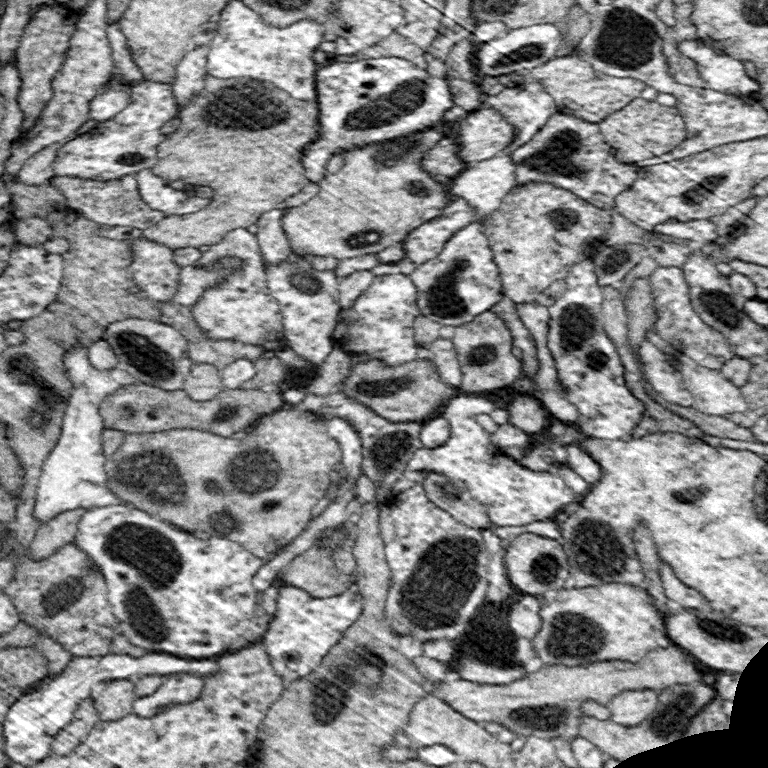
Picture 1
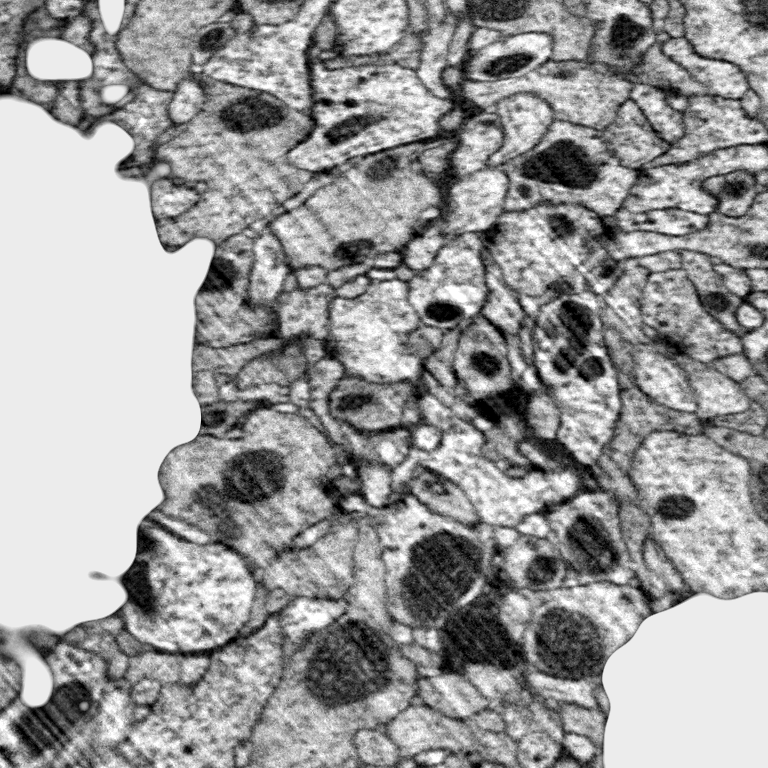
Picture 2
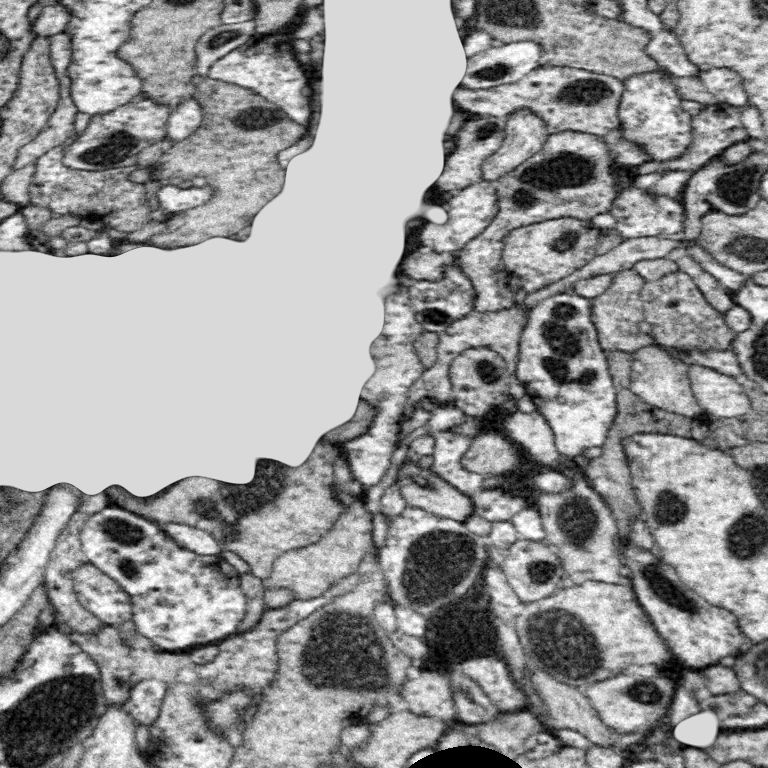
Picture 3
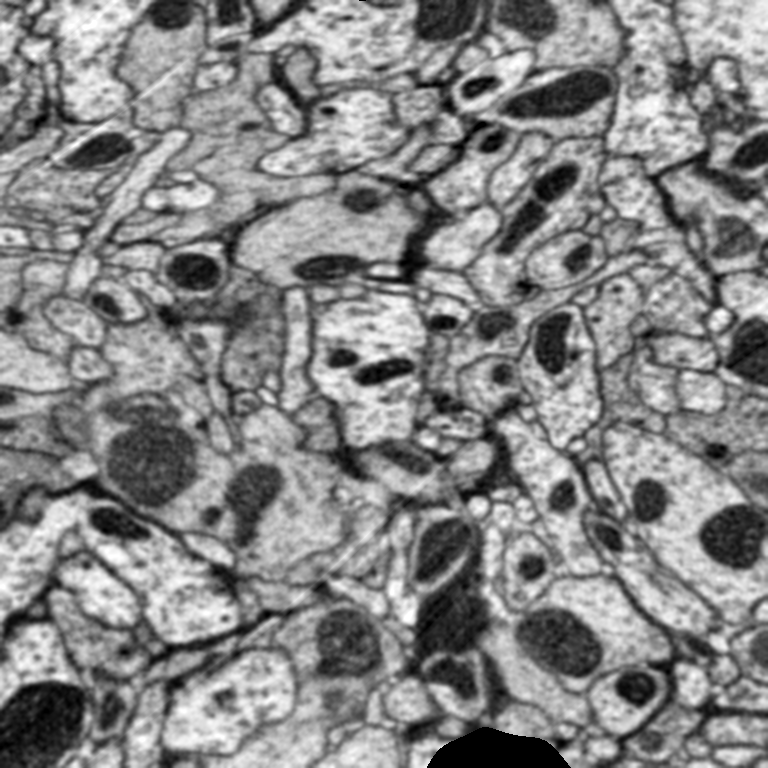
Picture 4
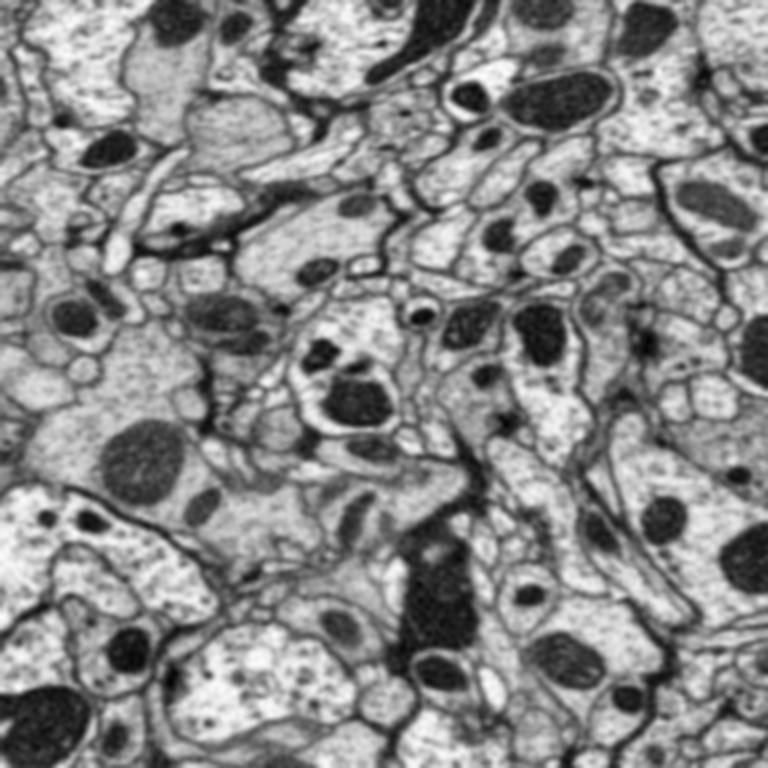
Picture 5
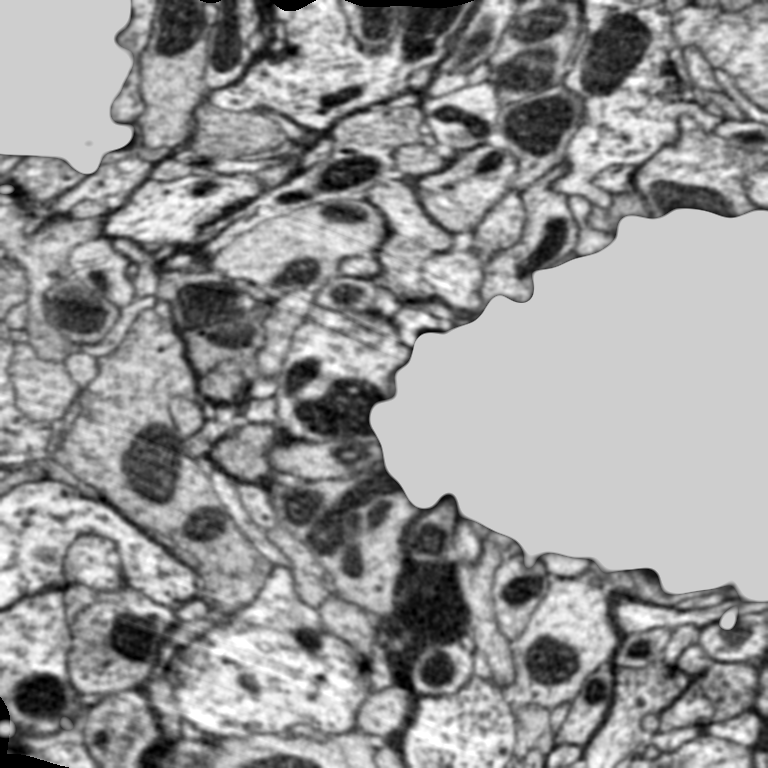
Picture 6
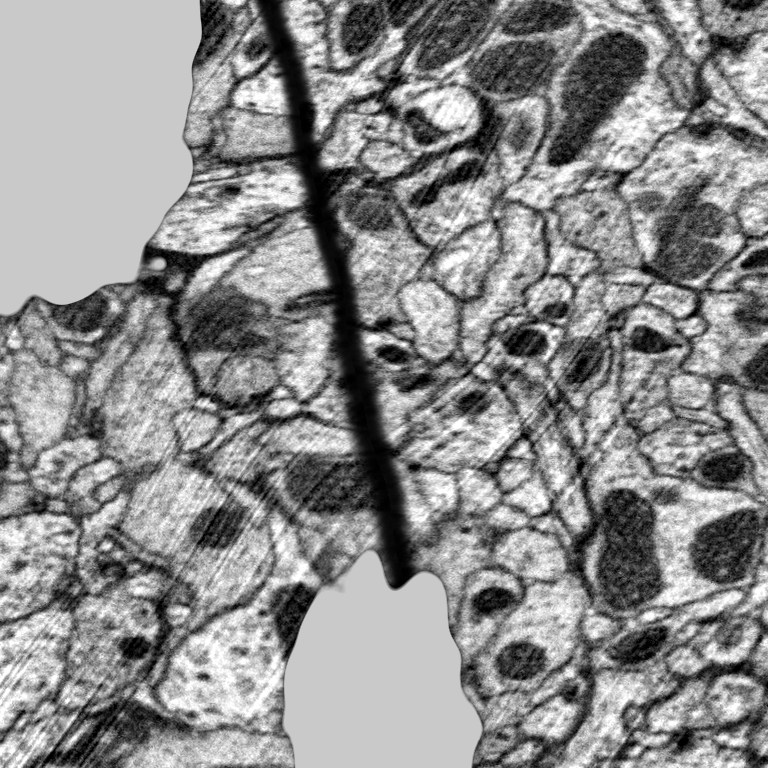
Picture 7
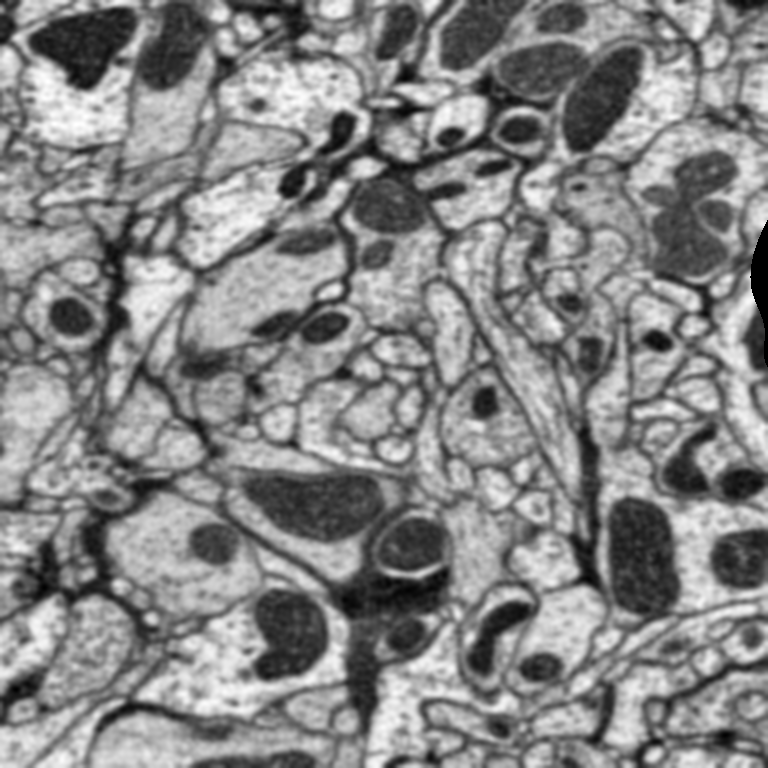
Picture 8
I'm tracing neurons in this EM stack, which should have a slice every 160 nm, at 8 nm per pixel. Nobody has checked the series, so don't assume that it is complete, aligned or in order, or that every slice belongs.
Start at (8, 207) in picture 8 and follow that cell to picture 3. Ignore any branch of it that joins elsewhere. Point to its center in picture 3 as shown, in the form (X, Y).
(72, 193)

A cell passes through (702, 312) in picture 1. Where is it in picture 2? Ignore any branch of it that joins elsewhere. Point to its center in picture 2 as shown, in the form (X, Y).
(715, 298)

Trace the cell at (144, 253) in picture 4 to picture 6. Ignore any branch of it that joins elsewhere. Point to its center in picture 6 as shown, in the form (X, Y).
(147, 279)

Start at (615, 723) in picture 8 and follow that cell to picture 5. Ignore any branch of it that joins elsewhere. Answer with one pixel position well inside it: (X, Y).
(675, 716)

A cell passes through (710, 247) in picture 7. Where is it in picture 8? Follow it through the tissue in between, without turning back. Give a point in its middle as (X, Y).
(697, 156)

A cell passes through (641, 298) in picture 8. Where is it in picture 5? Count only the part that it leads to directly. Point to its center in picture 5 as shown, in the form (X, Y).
(674, 349)

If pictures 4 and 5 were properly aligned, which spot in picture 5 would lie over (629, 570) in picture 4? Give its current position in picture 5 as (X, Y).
(642, 587)

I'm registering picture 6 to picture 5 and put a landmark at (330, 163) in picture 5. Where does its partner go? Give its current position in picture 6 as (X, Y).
(320, 162)

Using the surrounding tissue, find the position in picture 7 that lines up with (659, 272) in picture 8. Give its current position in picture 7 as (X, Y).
(648, 279)

